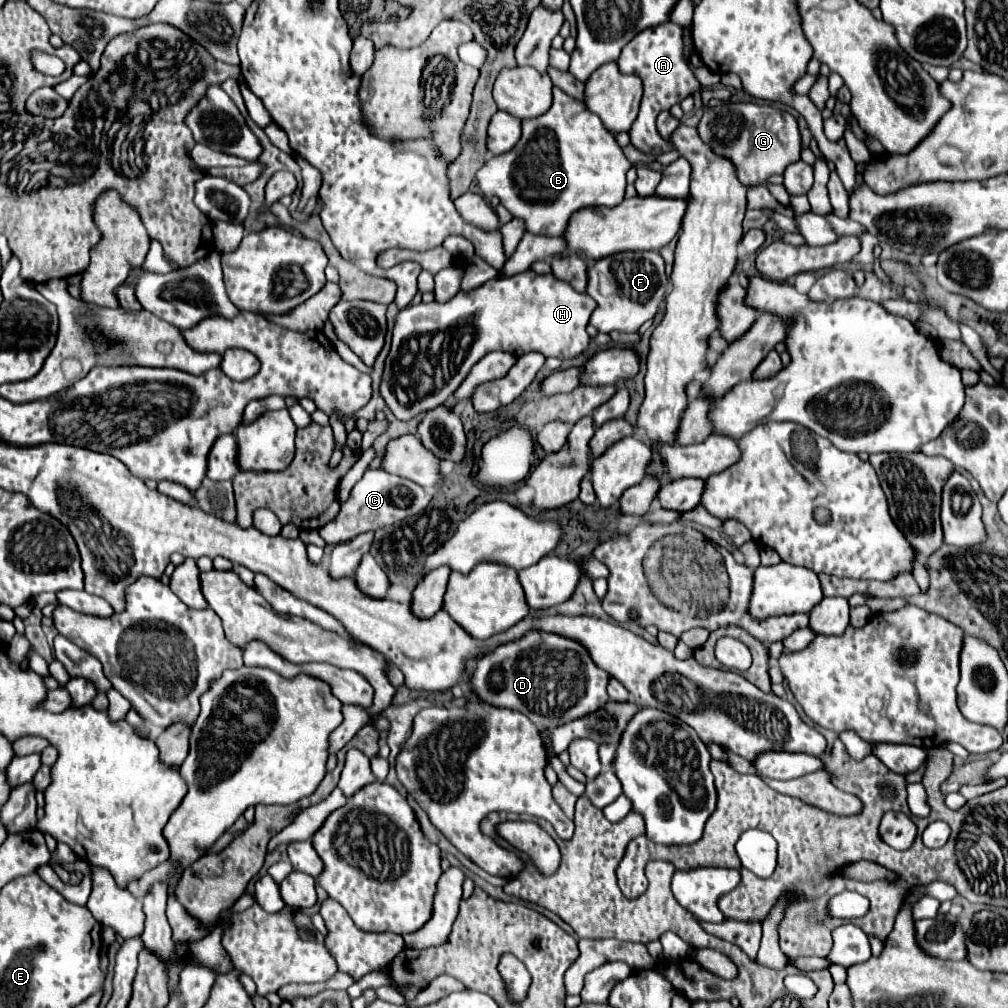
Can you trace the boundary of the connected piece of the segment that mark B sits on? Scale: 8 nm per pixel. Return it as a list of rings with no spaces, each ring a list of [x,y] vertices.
[[[554,89],[554,103],[552,107],[536,117],[522,121],[522,137],[504,155],[492,157],[478,173],[478,185],[484,195],[496,195],[500,203],[514,215],[526,221],[526,229],[534,235],[548,235],[556,237],[562,235],[570,215],[584,207],[616,207],[624,199],[626,189],[626,173],[632,165],[624,157],[622,149],[618,147],[614,135],[610,135],[602,121],[586,109],[586,105],[562,89]]]

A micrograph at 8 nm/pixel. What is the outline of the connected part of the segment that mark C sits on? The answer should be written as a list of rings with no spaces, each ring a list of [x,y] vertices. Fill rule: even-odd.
[[[366,469],[364,477],[352,487],[350,497],[346,499],[346,503],[340,505],[336,521],[328,521],[320,529],[320,537],[326,543],[332,543],[332,545],[350,541],[360,533],[376,531],[380,527],[392,525],[396,521],[416,517],[418,513],[422,513],[428,507],[430,499],[432,499],[432,495],[426,489],[422,489],[420,485],[416,485],[414,481],[402,479],[398,475],[390,475],[382,469]]]

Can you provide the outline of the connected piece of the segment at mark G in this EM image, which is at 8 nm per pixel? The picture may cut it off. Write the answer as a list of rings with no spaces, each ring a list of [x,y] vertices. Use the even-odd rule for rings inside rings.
[[[722,103],[718,107],[710,107],[704,111],[704,117],[698,125],[700,137],[708,143],[718,155],[728,157],[736,169],[738,179],[744,185],[768,185],[768,177],[774,173],[784,173],[784,169],[800,159],[800,131],[796,119],[788,111],[780,111],[770,105],[756,105],[756,103]]]

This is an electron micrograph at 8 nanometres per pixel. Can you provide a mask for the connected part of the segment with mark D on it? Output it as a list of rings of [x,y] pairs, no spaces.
[[[530,629],[518,641],[494,647],[494,651],[488,651],[480,659],[476,659],[476,667],[470,677],[470,687],[482,703],[520,711],[530,721],[534,721],[538,729],[544,727],[544,729],[552,731],[558,725],[576,721],[578,717],[586,717],[594,711],[602,709],[602,705],[606,705],[610,701],[610,697],[606,693],[606,681],[610,681],[610,679],[612,677],[606,671],[602,671],[598,665],[594,665],[594,661],[590,659],[590,655],[586,653],[586,647],[582,643],[578,643],[570,637],[562,637],[558,633]]]

